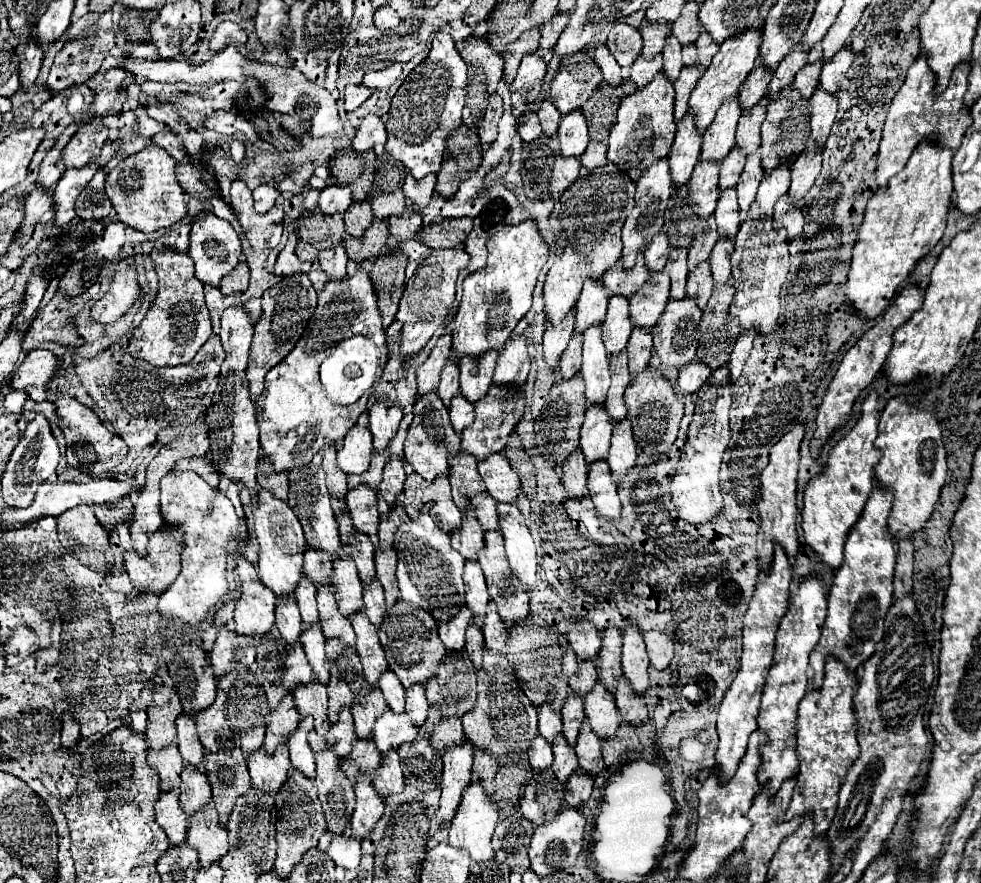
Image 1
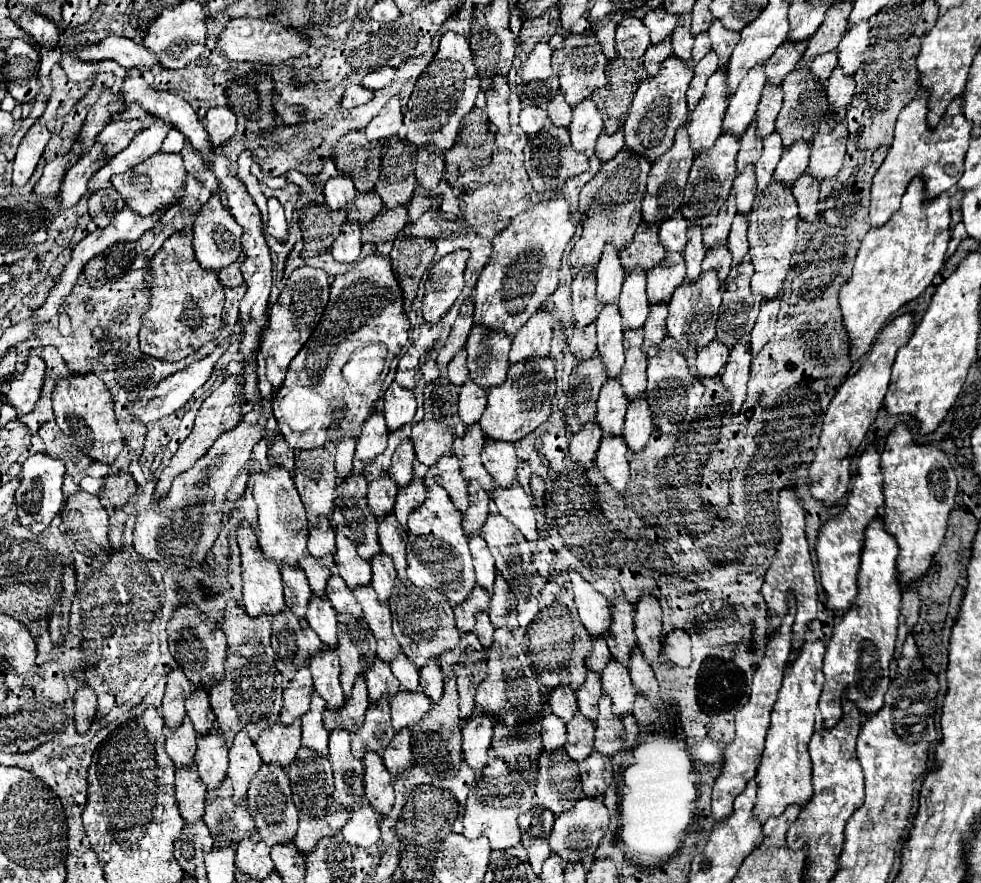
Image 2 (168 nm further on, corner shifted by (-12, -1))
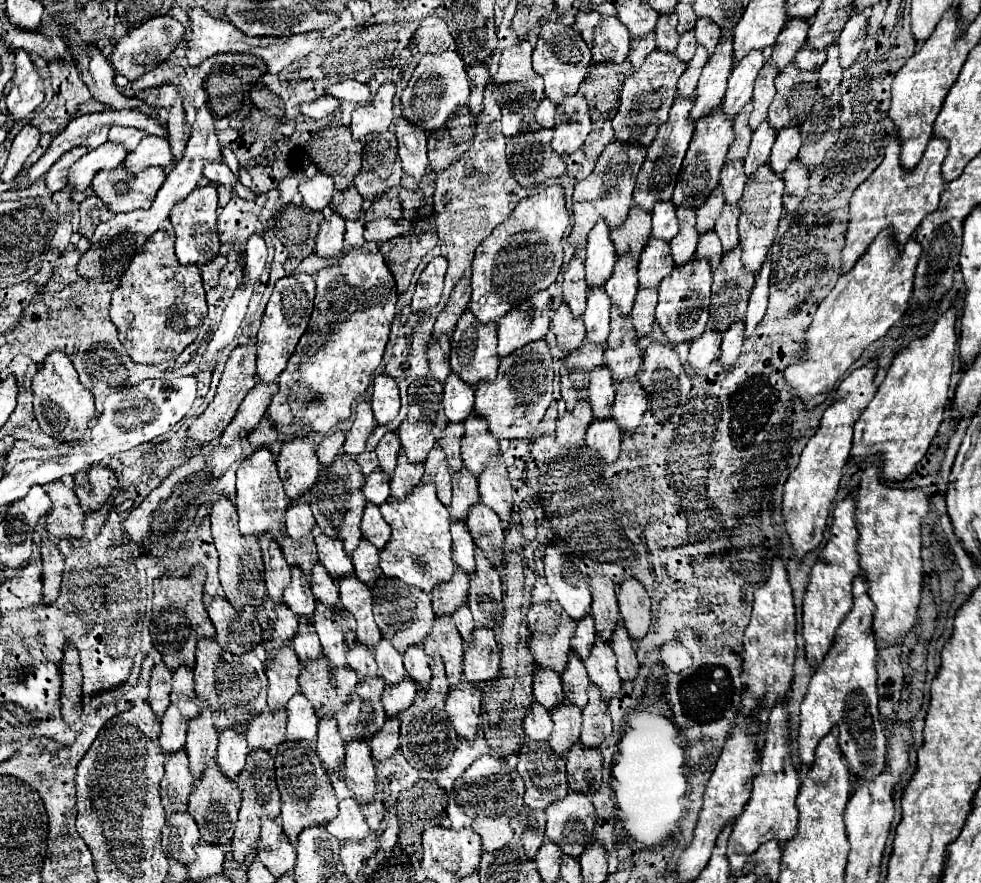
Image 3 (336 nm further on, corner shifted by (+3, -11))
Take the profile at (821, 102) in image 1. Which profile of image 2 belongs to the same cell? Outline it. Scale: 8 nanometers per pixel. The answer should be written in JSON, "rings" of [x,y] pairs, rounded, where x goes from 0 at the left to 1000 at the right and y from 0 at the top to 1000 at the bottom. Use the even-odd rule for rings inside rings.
{"rings":[[[852,75],[850,82],[848,82],[848,86],[842,93],[844,116],[846,116],[846,122],[850,127],[856,127],[856,125],[860,125],[860,122],[866,120],[866,111],[871,106],[871,97],[873,97],[871,88],[869,86],[862,86],[858,82],[858,77]]]}

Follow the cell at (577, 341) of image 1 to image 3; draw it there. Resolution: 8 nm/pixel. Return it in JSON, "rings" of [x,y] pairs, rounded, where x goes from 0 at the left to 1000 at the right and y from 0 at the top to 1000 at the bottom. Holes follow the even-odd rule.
{"rings":[[[572,347],[572,351],[562,362],[564,378],[568,381],[568,392],[580,401],[588,396],[596,387],[596,369],[592,360],[584,360],[578,347]]]}

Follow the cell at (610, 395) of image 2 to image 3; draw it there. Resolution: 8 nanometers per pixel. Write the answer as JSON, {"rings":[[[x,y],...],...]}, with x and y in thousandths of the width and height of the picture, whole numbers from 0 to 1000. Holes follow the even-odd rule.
{"rings":[[[617,414],[604,419],[600,433],[600,458],[604,462],[607,473],[621,473],[625,448],[627,448],[627,437],[621,419]]]}

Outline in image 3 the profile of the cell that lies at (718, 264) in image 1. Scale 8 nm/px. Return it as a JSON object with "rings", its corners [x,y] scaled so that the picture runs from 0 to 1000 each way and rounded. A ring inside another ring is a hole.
{"rings":[[[739,231],[735,245],[731,247],[731,254],[729,254],[729,263],[737,276],[737,285],[745,285],[753,276],[751,249],[753,249],[753,236]]]}

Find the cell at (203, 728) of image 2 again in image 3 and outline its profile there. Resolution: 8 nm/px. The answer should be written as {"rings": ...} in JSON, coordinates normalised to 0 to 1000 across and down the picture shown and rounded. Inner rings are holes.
{"rings":[[[182,757],[180,761],[176,761],[174,795],[191,815],[197,815],[203,809],[203,797],[197,784],[197,761],[193,757]]]}

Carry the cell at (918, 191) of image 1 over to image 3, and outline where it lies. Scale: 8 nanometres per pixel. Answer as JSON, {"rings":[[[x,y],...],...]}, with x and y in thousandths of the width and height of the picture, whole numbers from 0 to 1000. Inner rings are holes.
{"rings":[[[902,258],[872,301],[855,313],[843,337],[835,342],[829,365],[821,376],[821,401],[800,417],[802,433],[810,439],[810,446],[823,462],[837,458],[880,396],[902,381],[902,376],[920,358],[923,344],[931,331],[931,308],[939,290],[939,279],[933,274],[933,267],[929,267],[918,283],[912,274],[910,258]]]}

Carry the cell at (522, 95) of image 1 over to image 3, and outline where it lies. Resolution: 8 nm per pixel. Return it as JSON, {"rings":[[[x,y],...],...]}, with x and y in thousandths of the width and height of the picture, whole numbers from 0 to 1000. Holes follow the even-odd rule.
{"rings":[[[531,45],[527,50],[523,50],[521,54],[513,57],[511,61],[511,72],[507,84],[503,86],[503,91],[498,93],[498,100],[503,104],[505,116],[517,125],[517,127],[525,127],[531,131],[539,131],[547,125],[547,118],[551,118],[551,113],[556,111],[554,106],[554,91],[551,86],[541,77],[541,59],[543,52],[537,45]]]}

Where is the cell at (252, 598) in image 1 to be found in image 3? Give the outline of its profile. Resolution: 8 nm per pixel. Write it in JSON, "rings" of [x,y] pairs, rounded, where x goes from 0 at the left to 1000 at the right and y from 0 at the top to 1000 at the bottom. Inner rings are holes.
{"rings":[[[227,562],[215,575],[215,602],[217,602],[219,621],[223,625],[223,657],[233,684],[238,684],[238,689],[266,686],[270,680],[270,657],[268,657],[268,634],[266,634],[264,614],[260,609],[246,607],[242,598],[240,573]]]}

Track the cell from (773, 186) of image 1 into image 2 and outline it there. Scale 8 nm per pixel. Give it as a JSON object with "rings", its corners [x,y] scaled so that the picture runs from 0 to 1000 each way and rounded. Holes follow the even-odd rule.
{"rings":[[[811,159],[805,168],[799,170],[799,174],[797,174],[797,179],[795,179],[793,188],[791,188],[789,202],[793,206],[807,208],[824,190],[824,177],[826,177],[824,161]]]}

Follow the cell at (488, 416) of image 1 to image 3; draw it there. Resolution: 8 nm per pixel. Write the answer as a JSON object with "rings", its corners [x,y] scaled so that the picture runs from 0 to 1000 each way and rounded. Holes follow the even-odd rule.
{"rings":[[[547,385],[545,390],[537,390],[523,399],[521,403],[515,403],[509,412],[509,421],[505,433],[490,433],[484,442],[484,462],[482,467],[490,471],[496,482],[498,492],[507,498],[511,496],[535,496],[556,471],[556,464],[562,458],[562,444],[564,444],[564,414],[562,414],[562,399],[556,385]]]}

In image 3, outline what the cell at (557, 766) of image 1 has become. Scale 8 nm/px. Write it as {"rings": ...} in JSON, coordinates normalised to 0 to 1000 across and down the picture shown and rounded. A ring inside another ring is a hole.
{"rings":[[[576,793],[572,800],[568,800],[562,806],[562,811],[564,811],[566,824],[560,834],[560,845],[564,847],[564,852],[568,852],[568,856],[576,858],[580,847],[590,838],[592,804]]]}

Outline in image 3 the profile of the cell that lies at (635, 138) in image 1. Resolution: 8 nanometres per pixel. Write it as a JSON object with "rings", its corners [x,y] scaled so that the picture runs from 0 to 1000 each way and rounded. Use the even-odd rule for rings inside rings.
{"rings":[[[666,57],[655,75],[647,79],[635,95],[633,102],[633,120],[625,134],[625,147],[627,147],[627,159],[635,163],[649,163],[662,168],[666,161],[670,145],[680,136],[682,122],[688,113],[690,104],[690,91],[698,82],[700,72],[690,68],[688,61],[680,61],[674,57]]]}

